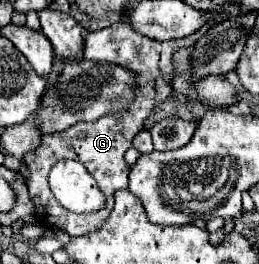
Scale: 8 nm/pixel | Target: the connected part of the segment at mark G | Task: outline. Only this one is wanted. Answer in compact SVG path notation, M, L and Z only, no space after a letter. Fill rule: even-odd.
M123 21L113 23L107 29L87 33L83 59L85 61L107 61L107 63L115 63L115 65L121 65L121 67L129 69L135 77L135 83L133 83L135 97L127 109L123 109L123 111L115 111L115 113L105 115L105 117L101 117L93 123L71 125L67 131L59 131L55 135L45 135L43 143L35 151L31 151L23 157L23 163L29 169L29 177L27 177L29 195L35 203L35 215L37 215L39 223L51 225L51 227L57 227L57 229L65 229L71 237L87 235L87 233L103 227L103 223L107 221L107 217L111 213L111 207L115 203L115 199L113 199L115 191L127 187L129 165L125 163L125 151L131 147L133 137L143 129L145 119L152 114L155 107L155 81L159 77L161 49L163 49L163 45L159 41L147 39L147 37L131 31L131 25L123 23ZM59 159L75 159L75 161L81 161L87 167L87 171L95 177L99 189L107 197L105 209L101 209L97 213L77 215L77 213L71 213L71 211L63 209L55 201L53 193L47 187L47 173L49 173L51 165L57 163Z

